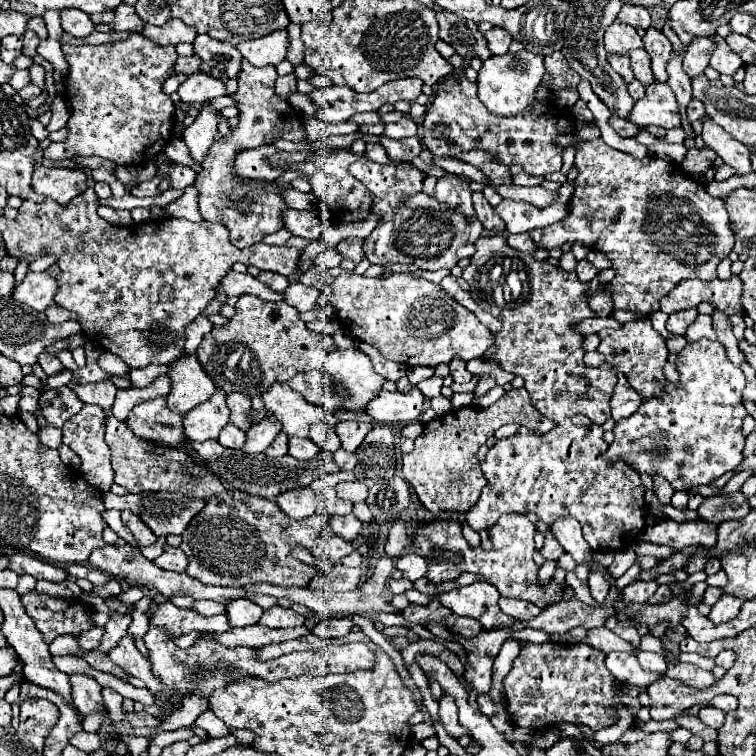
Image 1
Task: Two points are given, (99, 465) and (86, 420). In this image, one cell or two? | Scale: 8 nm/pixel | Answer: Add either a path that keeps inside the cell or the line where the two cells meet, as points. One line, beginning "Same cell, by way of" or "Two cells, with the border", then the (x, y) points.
Same cell, by way of (93, 440)

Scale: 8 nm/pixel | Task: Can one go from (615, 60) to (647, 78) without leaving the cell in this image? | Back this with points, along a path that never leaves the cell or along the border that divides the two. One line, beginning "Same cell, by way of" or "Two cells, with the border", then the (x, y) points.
Two cells, with the border (629, 56), (631, 68), (635, 78)

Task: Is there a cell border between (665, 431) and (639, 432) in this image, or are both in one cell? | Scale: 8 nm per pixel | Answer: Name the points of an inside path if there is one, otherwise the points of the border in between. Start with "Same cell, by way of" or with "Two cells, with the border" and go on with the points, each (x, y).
Same cell, by way of (652, 428)

